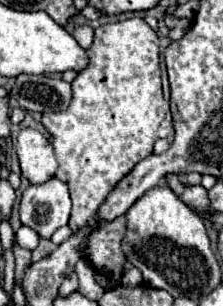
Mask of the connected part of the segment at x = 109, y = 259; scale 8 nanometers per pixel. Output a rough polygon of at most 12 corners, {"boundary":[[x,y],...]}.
{"boundary":[[94,31],[66,111],[42,113],[68,227],[120,283],[126,215],[96,221],[168,137],[158,35]]}

